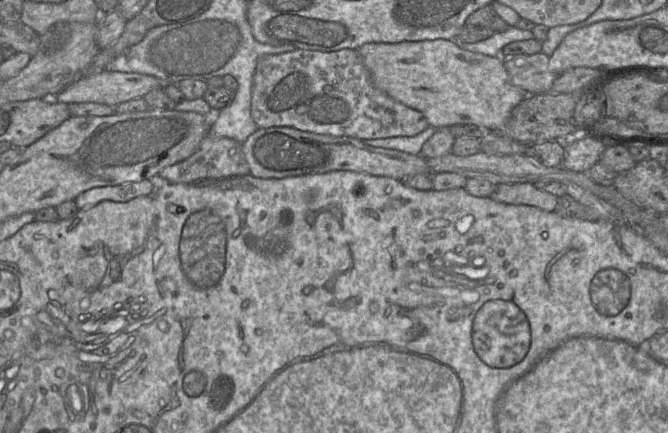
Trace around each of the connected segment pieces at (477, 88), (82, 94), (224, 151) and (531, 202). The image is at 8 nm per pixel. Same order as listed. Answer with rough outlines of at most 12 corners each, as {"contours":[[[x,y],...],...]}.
{"contours":[[[366,43],[374,85],[429,127],[501,132],[527,96],[501,56]],[[104,70],[53,99],[115,107],[160,86],[150,75]],[[207,135],[158,175],[172,184],[249,175],[240,143]],[[533,183],[498,184],[497,202],[553,212],[558,197]]]}

